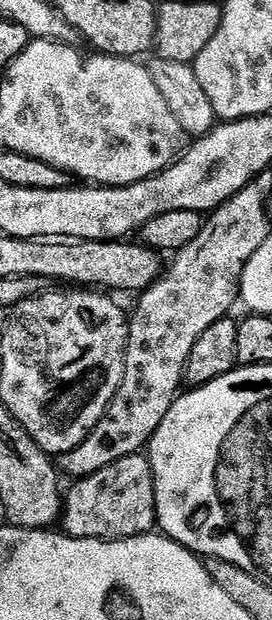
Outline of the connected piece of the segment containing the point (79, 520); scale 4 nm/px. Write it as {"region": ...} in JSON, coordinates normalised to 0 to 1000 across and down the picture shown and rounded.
{"region":[[[529,732],[452,737],[320,773],[279,774],[265,784],[232,798],[232,856],[268,869],[478,869],[566,855],[570,776]]]}

